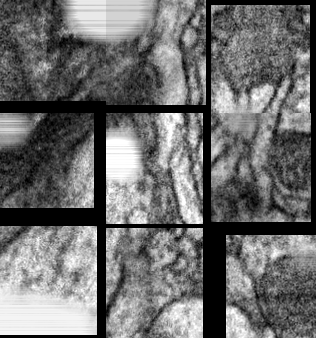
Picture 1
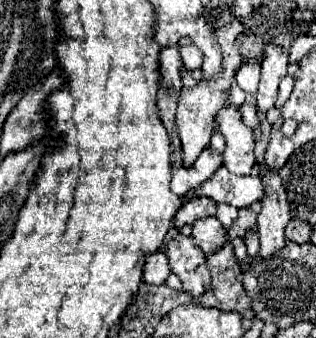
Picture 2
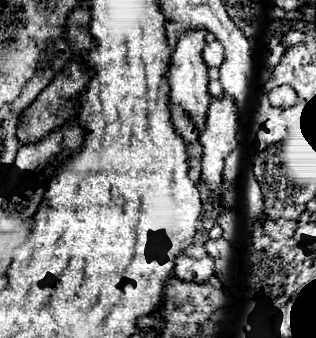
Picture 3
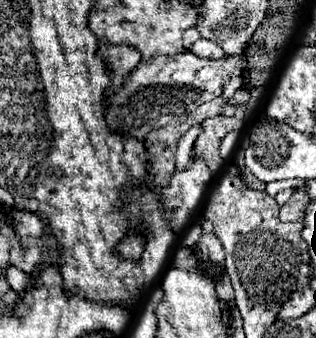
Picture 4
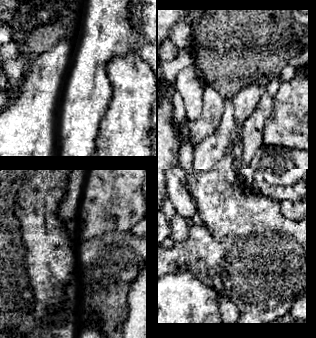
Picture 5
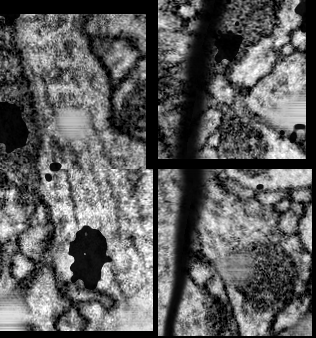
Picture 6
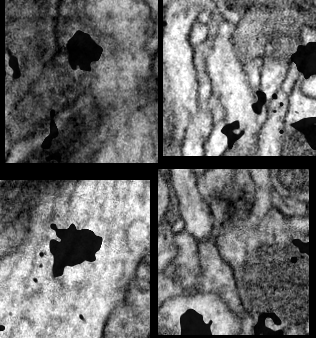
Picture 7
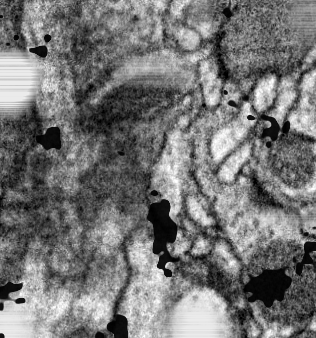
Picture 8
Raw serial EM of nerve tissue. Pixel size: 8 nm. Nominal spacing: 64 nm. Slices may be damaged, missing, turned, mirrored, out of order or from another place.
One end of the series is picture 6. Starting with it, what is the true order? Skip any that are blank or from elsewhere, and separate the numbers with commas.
6, 4, 8, 5, 1, 7, 3, 2

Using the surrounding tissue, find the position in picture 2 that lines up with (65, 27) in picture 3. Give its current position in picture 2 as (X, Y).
(48, 26)

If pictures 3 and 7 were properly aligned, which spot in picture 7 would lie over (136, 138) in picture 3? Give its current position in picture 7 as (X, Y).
(129, 131)

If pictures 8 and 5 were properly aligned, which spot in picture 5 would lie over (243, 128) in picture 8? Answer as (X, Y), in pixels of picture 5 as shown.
(224, 137)

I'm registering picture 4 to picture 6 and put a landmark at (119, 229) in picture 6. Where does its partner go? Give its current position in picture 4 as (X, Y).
(131, 249)

